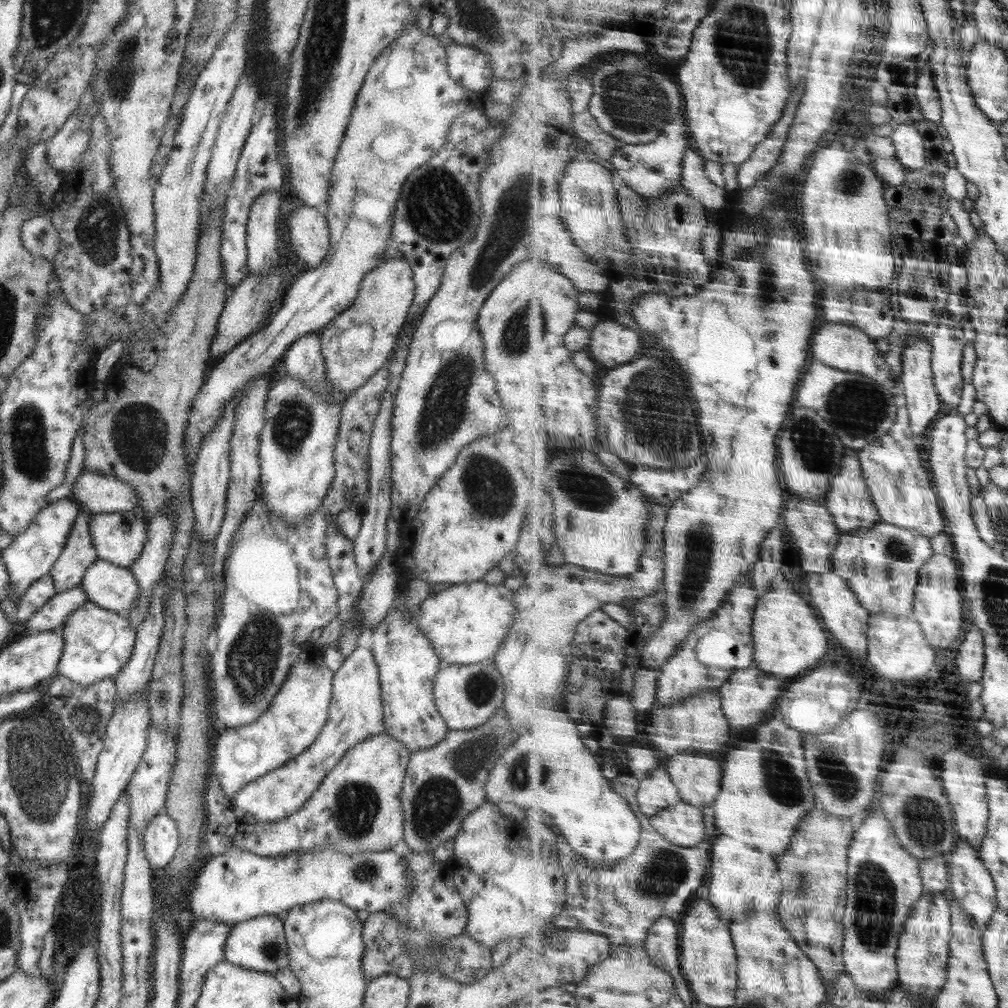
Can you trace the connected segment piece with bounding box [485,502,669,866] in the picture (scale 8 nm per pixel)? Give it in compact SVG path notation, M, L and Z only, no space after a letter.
M654 502L653 507L647 532L648 544L645 544L644 565L632 576L608 576L585 566L564 564L552 568L544 566L542 572L540 568L534 568L534 572L528 572L514 583L514 624L508 629L492 658L504 681L503 708L507 712L515 738L489 772L485 786L488 800L501 804L519 816L537 820L549 832L562 830L572 848L586 858L591 858L598 866L616 864L635 853L643 834L644 818L633 809L631 802L615 789L613 779L606 778L606 774L602 772L603 764L596 760L595 754L584 744L586 736L580 734L578 724L564 710L560 710L560 702L564 702L564 692L571 677L574 660L570 658L574 656L580 624L604 604L623 602L630 606L638 599L662 593L664 589L667 571L665 528L669 512L657 502Z

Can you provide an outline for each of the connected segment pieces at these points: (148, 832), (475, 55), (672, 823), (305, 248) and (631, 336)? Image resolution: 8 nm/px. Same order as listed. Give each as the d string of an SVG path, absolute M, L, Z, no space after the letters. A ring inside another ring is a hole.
M165 812L150 819L143 834L144 852L152 869L165 870L179 845L179 832L173 817Z
M450 44L446 46L448 73L456 84L468 89L472 95L486 90L494 80L492 64L486 53L470 46Z
M682 801L668 810L648 818L651 823L677 845L695 847L707 841L706 820L701 806Z
M300 205L289 212L286 226L294 254L316 268L330 250L329 226L323 210Z
M616 319L592 321L592 331L589 351L603 368L626 365L642 355L644 342L641 334Z

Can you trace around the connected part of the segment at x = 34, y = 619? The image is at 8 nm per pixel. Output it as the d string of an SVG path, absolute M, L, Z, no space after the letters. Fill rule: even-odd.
M81 586L56 593L26 620L29 634L60 630L66 624L73 610L79 609L87 600L87 594Z

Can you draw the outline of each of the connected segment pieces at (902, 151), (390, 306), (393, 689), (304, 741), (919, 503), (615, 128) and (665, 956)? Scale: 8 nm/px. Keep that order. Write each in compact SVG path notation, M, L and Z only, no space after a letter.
M898 126L892 135L897 149L897 157L908 169L922 170L928 162L925 137L914 126Z
M404 258L382 259L367 272L355 301L318 332L327 378L345 398L387 364L416 294L412 273Z
M394 606L380 626L373 628L371 637L373 657L379 668L385 732L401 742L410 752L434 746L450 730L440 716L432 694L436 673L443 663L420 629L420 614L419 606L417 612L409 612L407 606Z
M307 645L291 666L270 706L249 725L218 729L218 740L211 745L214 775L225 797L231 802L240 787L279 769L310 746L328 720L332 700L333 672L322 660L322 650Z
M904 405L899 408L899 417L891 432L880 438L880 442L872 442L872 444L865 446L859 451L859 455L863 462L868 486L881 518L884 518L883 521L896 523L907 529L919 530L921 533L933 537L946 532L946 518L944 518L945 513L942 512L942 506L940 506L939 492L934 490L934 484L932 484L932 476L924 468L922 452L920 452L920 446L916 442L916 437L911 427L911 410L908 405Z
M621 54L612 57L598 66L593 73L592 80L596 89L596 94L591 102L592 114L595 114L599 125L610 134L615 135L622 144L642 145L655 142L682 110L682 94L680 94L680 88L676 86L676 82L640 56Z
M660 918L651 928L645 948L652 957L656 966L668 970L676 978L676 986L682 994L682 998L692 1006L694 994L692 988L682 972L682 960L680 960L680 928L678 922L672 918Z

